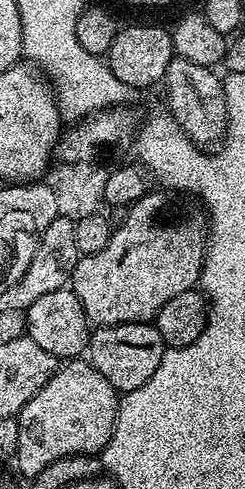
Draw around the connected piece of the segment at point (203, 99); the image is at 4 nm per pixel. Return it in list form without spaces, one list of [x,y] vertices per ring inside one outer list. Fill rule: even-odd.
[[[174,56],[172,63],[167,67],[163,82],[165,97],[169,100],[168,112],[173,120],[179,123],[181,130],[196,145],[202,147],[213,147],[224,142],[225,129],[229,125],[225,87],[222,78],[217,78],[213,73],[216,72],[210,66],[191,63],[191,59]]]

